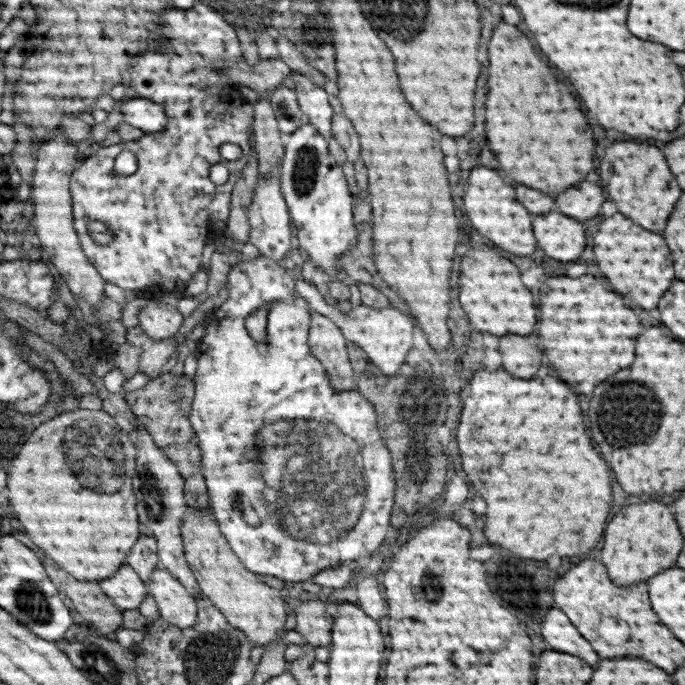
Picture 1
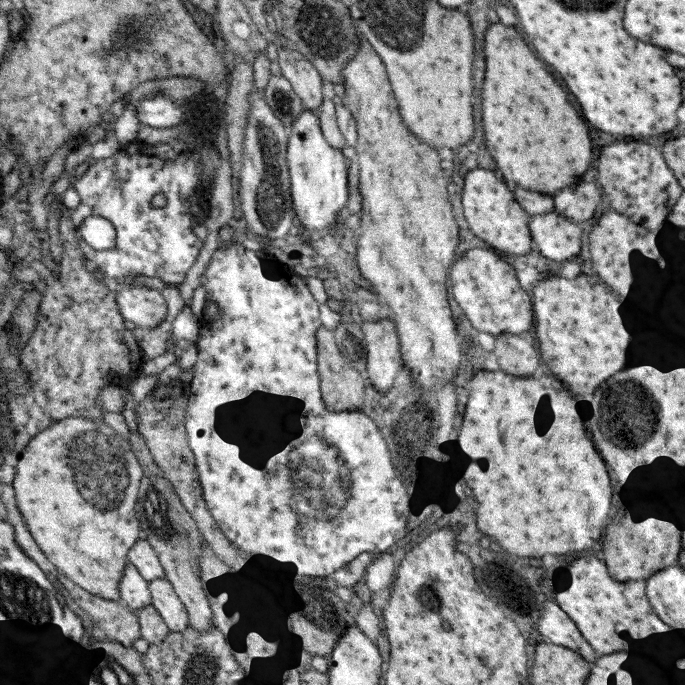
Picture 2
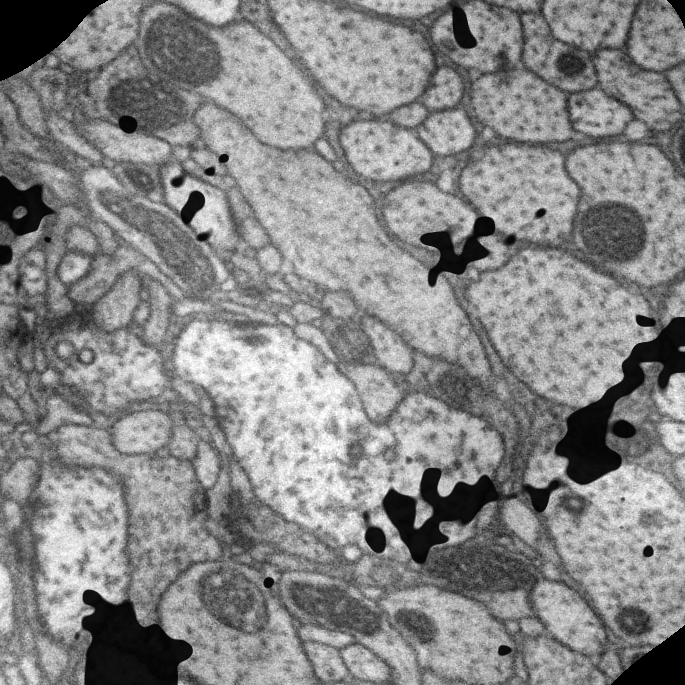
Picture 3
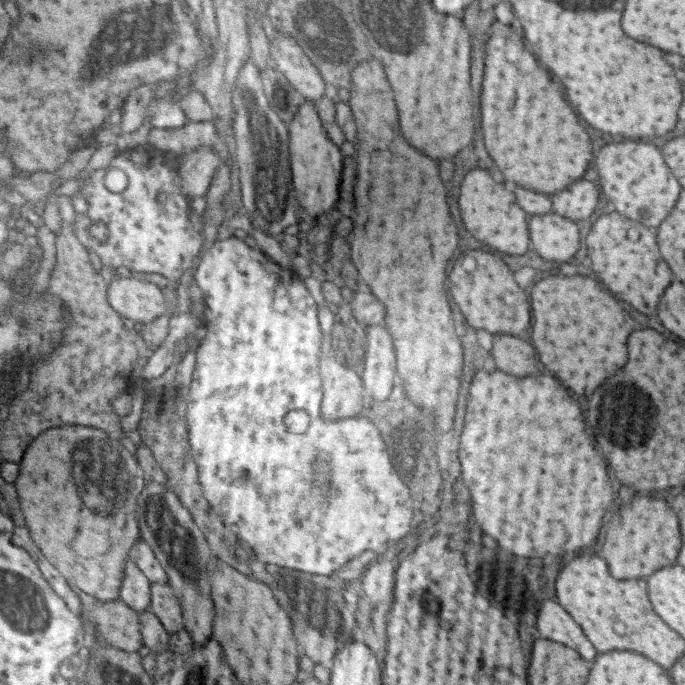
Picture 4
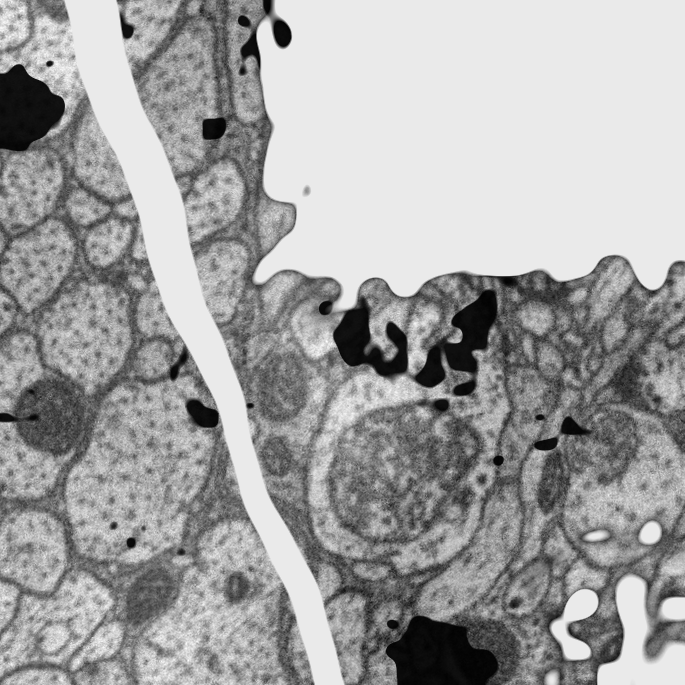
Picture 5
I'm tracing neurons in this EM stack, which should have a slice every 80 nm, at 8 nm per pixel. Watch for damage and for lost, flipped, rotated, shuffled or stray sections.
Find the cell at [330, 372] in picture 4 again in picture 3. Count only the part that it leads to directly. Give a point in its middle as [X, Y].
[381, 396]

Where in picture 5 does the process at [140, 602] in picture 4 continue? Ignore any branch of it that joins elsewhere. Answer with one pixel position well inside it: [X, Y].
[581, 581]

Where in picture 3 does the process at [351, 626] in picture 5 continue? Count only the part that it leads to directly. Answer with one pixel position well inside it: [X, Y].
[564, 614]

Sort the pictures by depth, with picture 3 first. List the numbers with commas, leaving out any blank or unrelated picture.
3, 4, 2, 1, 5

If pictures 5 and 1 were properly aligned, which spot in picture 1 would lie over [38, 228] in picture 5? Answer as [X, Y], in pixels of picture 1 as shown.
[632, 223]

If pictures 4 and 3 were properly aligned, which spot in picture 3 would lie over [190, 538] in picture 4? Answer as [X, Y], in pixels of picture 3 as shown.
[338, 590]

